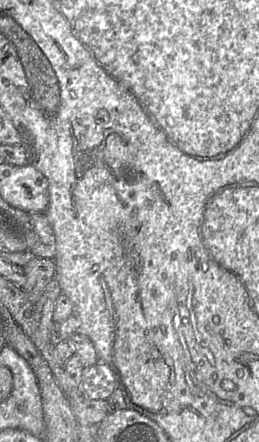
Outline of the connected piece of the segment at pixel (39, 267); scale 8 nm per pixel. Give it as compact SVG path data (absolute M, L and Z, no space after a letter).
M33 258L24 267L26 282L21 289L34 304L39 301L46 286L56 276L54 259Z

